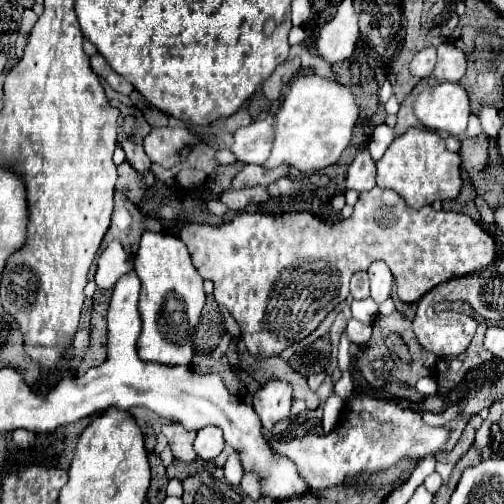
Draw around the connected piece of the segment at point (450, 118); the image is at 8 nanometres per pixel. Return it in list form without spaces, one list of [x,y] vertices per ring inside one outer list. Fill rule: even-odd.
[[[440,83],[424,89],[414,101],[414,115],[426,129],[462,135],[470,117],[470,101],[458,83]]]

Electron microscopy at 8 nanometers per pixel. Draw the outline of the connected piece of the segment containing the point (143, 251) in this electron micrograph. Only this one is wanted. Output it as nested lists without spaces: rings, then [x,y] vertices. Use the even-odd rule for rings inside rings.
[[[150,231],[144,233],[138,255],[134,259],[134,271],[142,281],[138,303],[138,311],[142,317],[142,331],[138,337],[138,357],[142,361],[162,365],[190,365],[194,355],[190,337],[194,333],[194,325],[200,319],[206,295],[202,289],[202,277],[192,267],[188,249],[184,247],[182,239]]]

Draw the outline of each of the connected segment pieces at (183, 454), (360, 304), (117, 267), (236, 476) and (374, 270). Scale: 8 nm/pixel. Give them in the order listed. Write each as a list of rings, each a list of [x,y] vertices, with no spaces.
[[[170,423],[170,425],[162,425],[162,433],[166,435],[170,447],[172,447],[172,455],[184,463],[190,463],[196,459],[194,453],[194,439],[196,439],[196,431],[186,431],[180,423]]]
[[[364,299],[364,301],[352,301],[352,317],[362,321],[362,323],[372,323],[376,313],[378,313],[378,305],[372,299]]]
[[[112,241],[98,261],[96,271],[96,285],[102,289],[112,289],[120,275],[128,273],[132,269],[132,259],[126,255],[122,245],[118,241]]]
[[[232,453],[232,455],[228,457],[226,465],[224,465],[226,481],[228,481],[230,485],[234,485],[234,487],[238,487],[238,485],[240,485],[240,481],[242,481],[242,477],[244,477],[244,467],[242,467],[240,463],[242,463],[242,461],[240,461],[240,457],[238,457],[236,453]]]
[[[372,263],[372,267],[368,269],[368,277],[370,277],[372,299],[376,303],[382,303],[384,299],[388,299],[392,293],[392,279],[394,279],[392,273],[388,271],[388,265]]]

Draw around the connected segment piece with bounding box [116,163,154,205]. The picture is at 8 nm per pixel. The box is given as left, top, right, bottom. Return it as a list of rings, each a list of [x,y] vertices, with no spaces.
[[[122,163],[118,167],[116,191],[122,191],[136,205],[144,199],[146,191],[152,187],[152,183],[154,183],[152,173],[148,173],[148,175],[136,175],[136,171],[132,171],[130,163]]]

